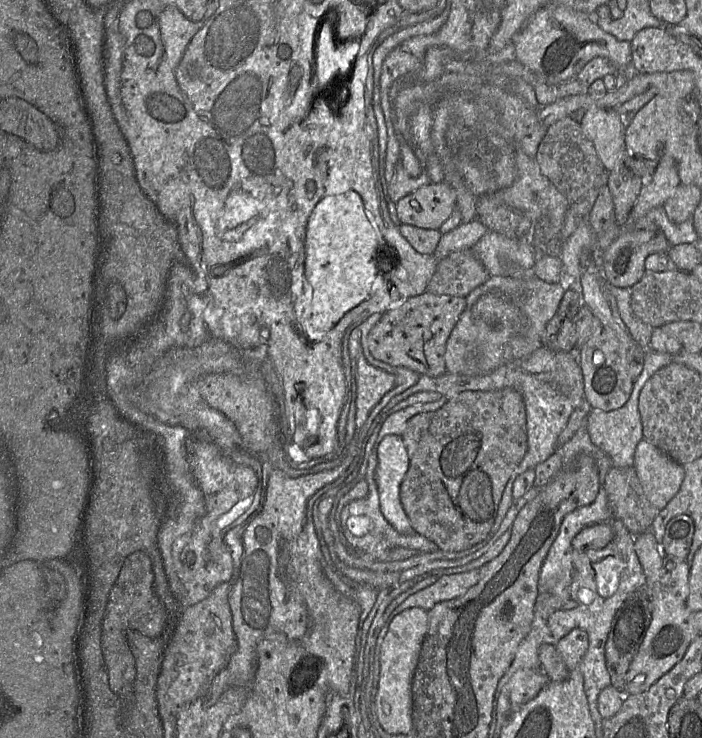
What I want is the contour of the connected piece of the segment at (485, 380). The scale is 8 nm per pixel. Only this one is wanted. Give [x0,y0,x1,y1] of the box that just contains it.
[389,347,585,517]

